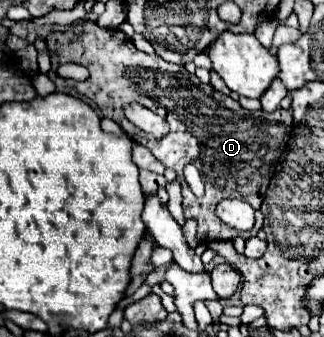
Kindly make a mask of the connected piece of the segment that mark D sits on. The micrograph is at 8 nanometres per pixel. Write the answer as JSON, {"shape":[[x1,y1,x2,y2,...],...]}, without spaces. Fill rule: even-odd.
{"shape":[[91,20,79,22,65,32,51,32,47,36,47,46,51,50,49,76,55,82,63,82,63,78,57,74,61,64,81,64,89,70,89,78,85,82,69,80,69,86,89,96,97,106,123,108,125,104,141,104,167,120,171,128,169,134,163,138,153,138,139,134,139,130,133,128,133,124,125,118,123,110,101,110,101,116,115,120,131,140,147,146,165,168,175,170,183,192,183,212,187,220,193,218,199,224,199,242,233,240,235,236,241,236,239,230,229,228,215,216,215,206,223,198,237,198,253,204,253,208,259,210,275,166,289,142,289,110,245,110,239,102,213,90,211,84,199,82,199,78,187,72,183,66,163,62,159,56,143,54,121,30,101,28],[77,30,83,30,81,36,77,36],[185,164,195,164,201,172,205,196,195,198,191,194,183,178]]}

